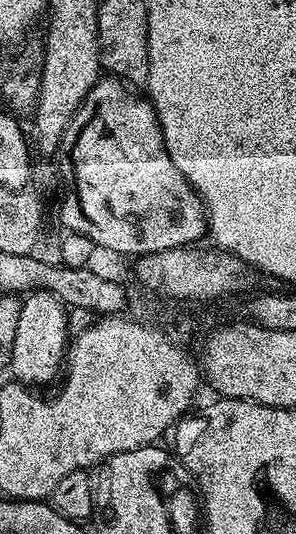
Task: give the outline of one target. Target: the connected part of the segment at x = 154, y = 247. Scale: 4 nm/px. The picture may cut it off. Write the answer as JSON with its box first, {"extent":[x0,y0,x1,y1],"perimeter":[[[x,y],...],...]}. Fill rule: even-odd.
{"extent":[57,76,208,253],"perimeter":[[[100,76],[81,107],[73,115],[69,127],[59,144],[57,162],[59,177],[63,180],[63,213],[67,216],[68,230],[86,233],[100,250],[112,249],[115,253],[160,253],[170,249],[194,246],[208,232],[207,211],[199,192],[177,171],[177,163],[169,159],[163,142],[163,132],[154,107],[146,96],[132,91],[119,78]],[[95,197],[111,204],[111,229],[91,229],[95,225]]]}

